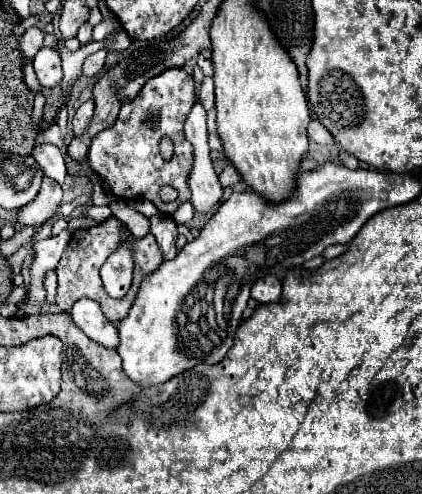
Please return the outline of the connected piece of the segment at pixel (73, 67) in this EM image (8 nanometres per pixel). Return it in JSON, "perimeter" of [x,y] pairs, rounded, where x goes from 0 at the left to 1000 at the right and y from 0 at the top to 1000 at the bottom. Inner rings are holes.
{"perimeter":[[[254,81],[211,85],[211,89],[201,89],[201,93],[192,93],[187,105],[159,105],[154,93],[140,85],[145,121],[149,121],[149,170],[159,174],[159,204],[173,194],[178,174],[187,170],[197,121],[201,121],[211,109],[220,109],[220,105],[230,105],[230,101],[239,101],[239,97],[249,97],[249,89],[254,89]]]}

